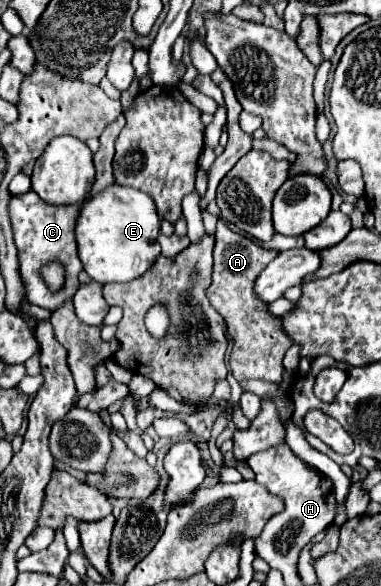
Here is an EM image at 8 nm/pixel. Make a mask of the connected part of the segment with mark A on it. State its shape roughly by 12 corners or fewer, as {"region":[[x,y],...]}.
{"region":[[215,231],[207,291],[233,337],[237,381],[281,383],[291,341],[255,293],[277,257]]}

